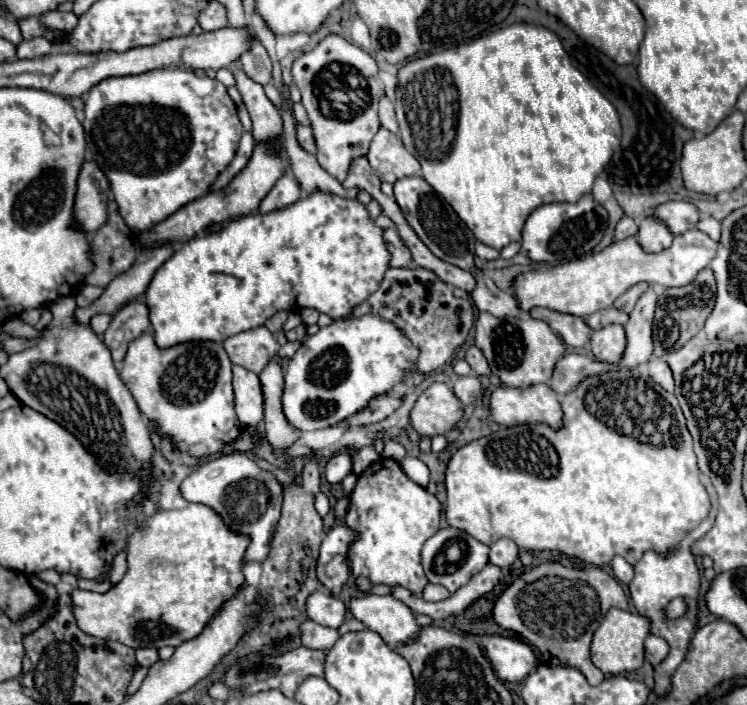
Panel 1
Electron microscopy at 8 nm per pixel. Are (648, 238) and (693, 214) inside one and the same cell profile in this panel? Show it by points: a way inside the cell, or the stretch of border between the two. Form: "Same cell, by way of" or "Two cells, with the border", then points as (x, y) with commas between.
Two cells, with the border (652, 214), (653, 216), (655, 216), (655, 218), (661, 220), (662, 223), (665, 223), (674, 235)

